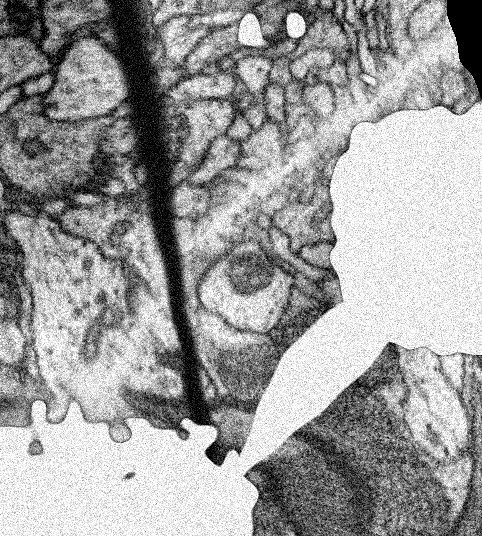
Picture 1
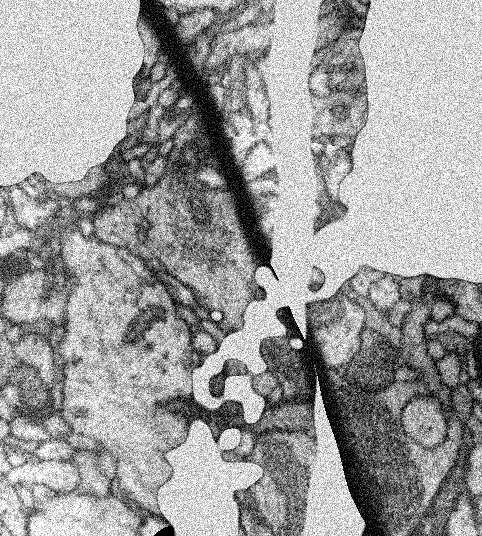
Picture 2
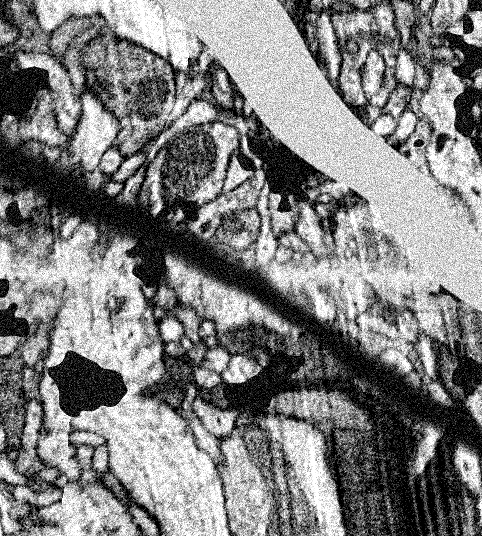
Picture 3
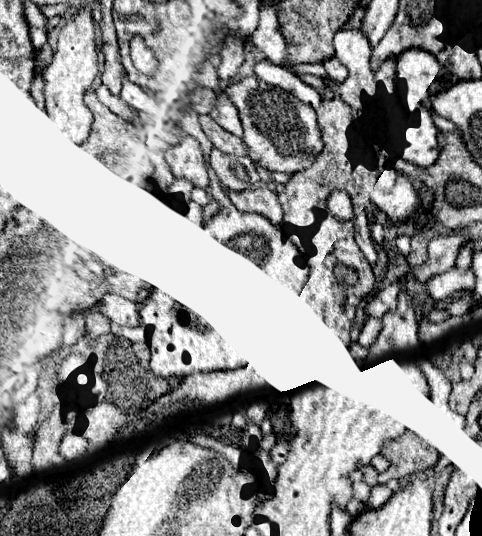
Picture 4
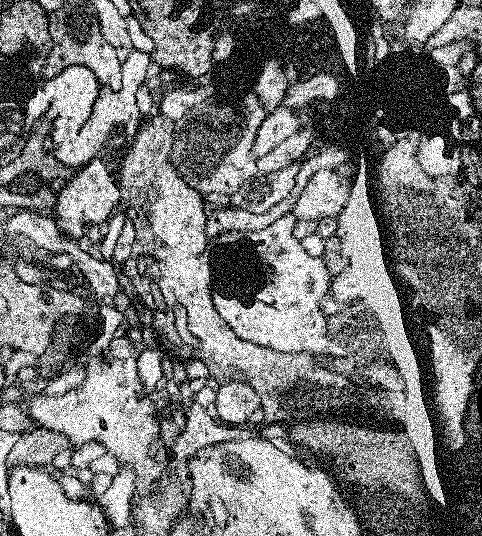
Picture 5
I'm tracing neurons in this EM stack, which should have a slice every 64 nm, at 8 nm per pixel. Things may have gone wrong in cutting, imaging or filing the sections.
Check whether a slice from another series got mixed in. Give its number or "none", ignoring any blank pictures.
none

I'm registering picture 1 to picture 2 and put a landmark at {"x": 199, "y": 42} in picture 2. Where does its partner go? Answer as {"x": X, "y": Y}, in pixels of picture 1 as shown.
{"x": 188, "y": 35}

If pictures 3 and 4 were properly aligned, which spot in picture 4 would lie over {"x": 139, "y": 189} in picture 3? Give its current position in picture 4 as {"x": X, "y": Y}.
{"x": 326, "y": 140}

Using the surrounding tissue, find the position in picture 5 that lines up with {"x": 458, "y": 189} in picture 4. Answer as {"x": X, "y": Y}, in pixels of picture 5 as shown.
{"x": 34, "y": 180}

